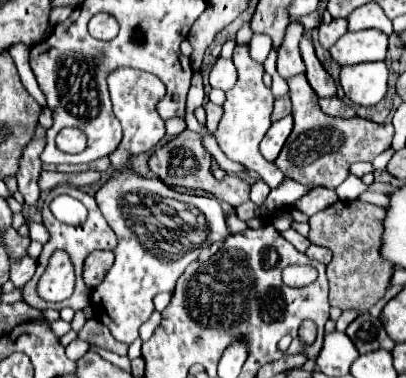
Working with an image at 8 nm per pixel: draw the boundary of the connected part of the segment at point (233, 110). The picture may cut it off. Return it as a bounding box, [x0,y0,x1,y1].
[215,46,283,188]

